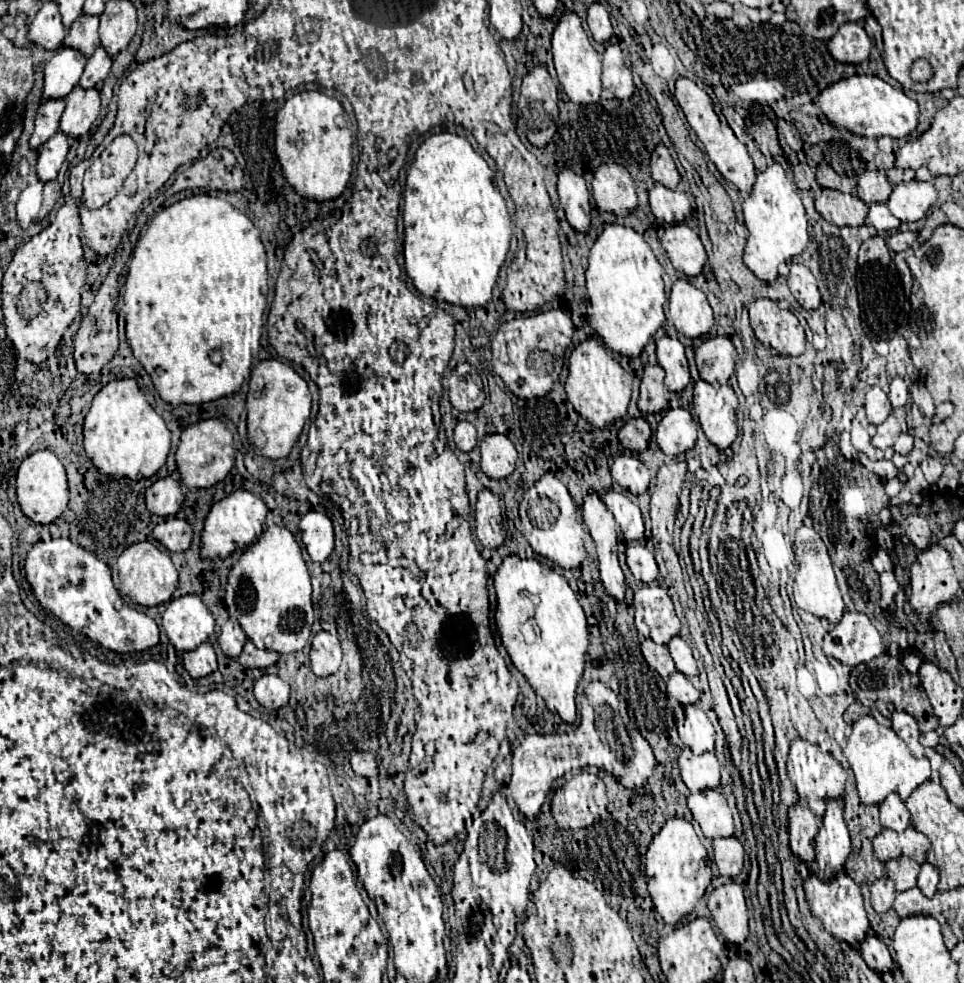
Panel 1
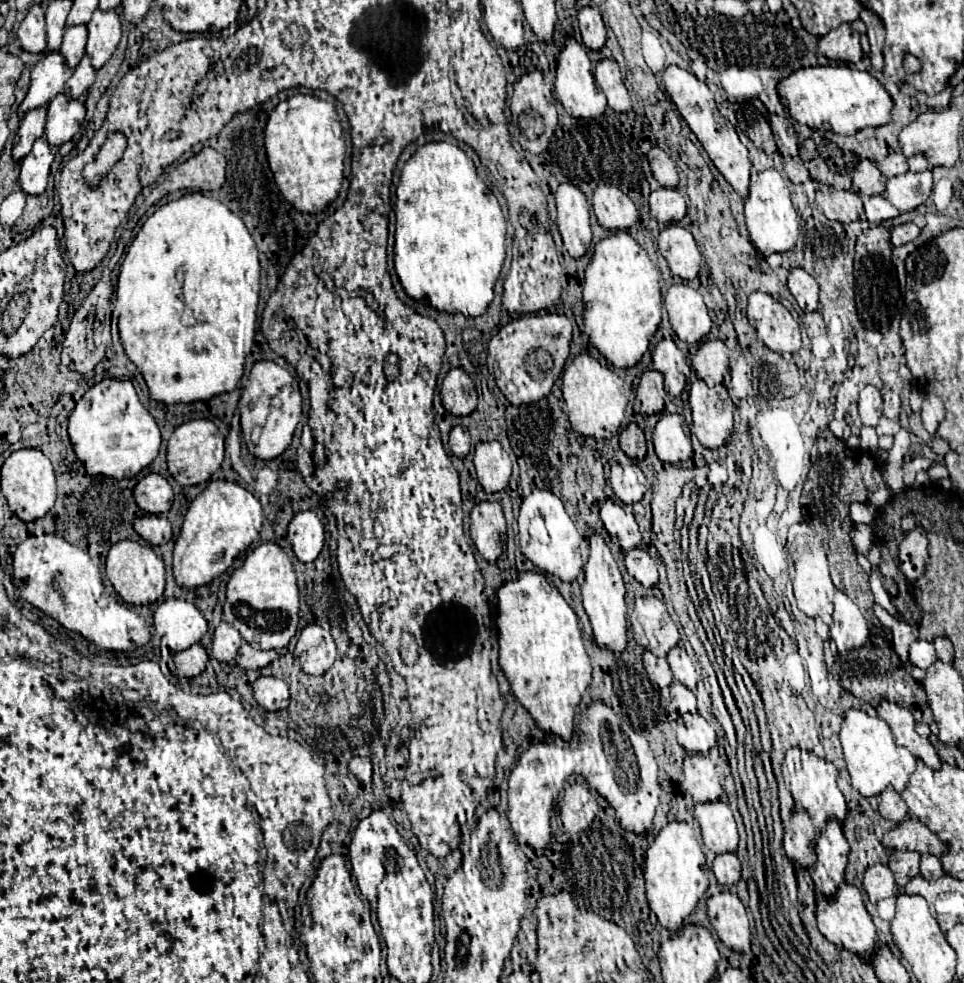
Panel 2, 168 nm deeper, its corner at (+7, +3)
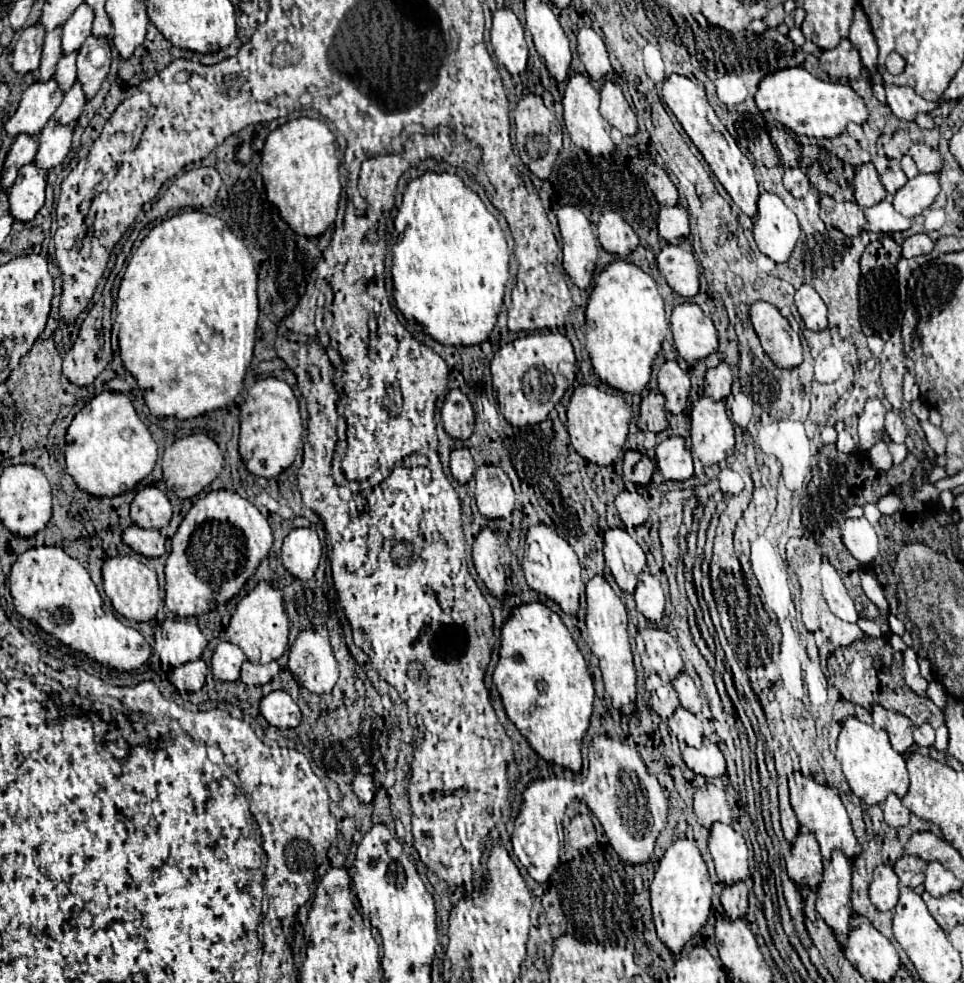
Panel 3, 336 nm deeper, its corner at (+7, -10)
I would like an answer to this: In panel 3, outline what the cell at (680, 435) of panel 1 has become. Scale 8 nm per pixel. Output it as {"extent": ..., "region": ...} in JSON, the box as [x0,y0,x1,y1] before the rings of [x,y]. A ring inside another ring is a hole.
{"extent":[657,437,693,481],"region":[[[667,437],[659,443],[657,467],[665,479],[685,481],[693,477],[693,459],[683,437]]]}

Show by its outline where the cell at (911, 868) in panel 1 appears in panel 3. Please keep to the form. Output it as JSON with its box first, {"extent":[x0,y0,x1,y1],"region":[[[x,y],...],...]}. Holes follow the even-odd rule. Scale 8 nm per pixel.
{"extent":[895,855,927,889],"region":[[[903,855],[901,859],[897,859],[895,863],[895,873],[899,877],[899,887],[911,887],[911,889],[917,889],[923,885],[923,879],[925,879],[925,867],[927,863],[919,857],[909,857],[909,855]]]}

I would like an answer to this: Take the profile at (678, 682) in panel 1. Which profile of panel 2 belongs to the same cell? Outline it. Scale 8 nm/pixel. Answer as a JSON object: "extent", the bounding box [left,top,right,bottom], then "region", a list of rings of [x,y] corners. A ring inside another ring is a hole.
{"extent":[671,680,697,714],"region":[[[677,680],[671,684],[671,698],[679,714],[697,713],[697,700],[694,694],[691,694],[689,688],[683,688]]]}

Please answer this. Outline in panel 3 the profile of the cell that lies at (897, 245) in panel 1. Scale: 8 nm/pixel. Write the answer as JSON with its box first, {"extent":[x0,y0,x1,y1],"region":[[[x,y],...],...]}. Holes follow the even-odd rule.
{"extent":[901,233,933,257],"region":[[[919,233],[919,235],[911,235],[903,241],[901,245],[903,249],[903,257],[919,257],[923,253],[929,253],[933,249],[933,241],[929,235]]]}

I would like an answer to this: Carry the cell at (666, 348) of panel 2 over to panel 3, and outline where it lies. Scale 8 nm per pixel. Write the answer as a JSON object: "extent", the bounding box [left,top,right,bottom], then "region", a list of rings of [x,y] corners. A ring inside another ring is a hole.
{"extent":[659,361,689,413],"region":[[[665,361],[659,369],[659,391],[665,395],[665,407],[671,413],[681,413],[689,399],[689,375],[675,363]]]}

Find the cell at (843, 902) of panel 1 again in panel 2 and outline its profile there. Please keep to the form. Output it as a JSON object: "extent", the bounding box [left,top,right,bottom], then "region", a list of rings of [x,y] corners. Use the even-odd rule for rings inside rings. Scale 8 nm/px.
{"extent":[817,884,883,956],"region":[[[843,884],[843,888],[839,888],[839,892],[835,894],[835,900],[821,900],[821,898],[817,900],[817,922],[819,922],[821,934],[827,940],[831,940],[837,948],[845,948],[853,954],[873,956],[883,946],[883,942],[877,936],[873,918],[865,910],[861,892],[853,884]]]}

